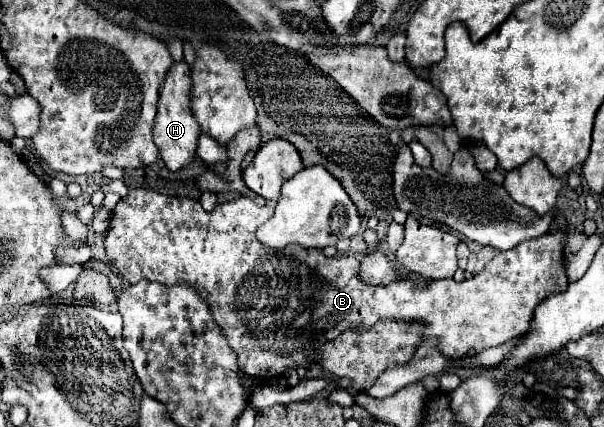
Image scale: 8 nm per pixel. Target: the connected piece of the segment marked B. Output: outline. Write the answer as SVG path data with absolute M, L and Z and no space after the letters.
M133 188L129 190L127 196L123 196L115 210L111 212L111 224L109 224L109 232L107 232L107 238L105 238L105 252L107 252L107 258L115 264L115 268L123 274L123 278L129 282L129 284L137 284L139 280L149 280L149 282L159 282L159 284L177 284L177 282L187 282L191 286L195 286L203 296L205 300L209 302L211 306L211 312L213 312L213 318L217 320L217 324L225 330L225 336L229 340L229 344L233 346L233 350L239 354L239 368L251 376L259 376L259 378L265 378L265 380L271 380L273 376L281 376L285 368L295 368L295 366L309 366L315 358L315 352L317 348L339 336L341 332L345 330L351 330L351 328L371 328L377 320L381 318L397 318L397 320L423 320L425 322L425 334L423 338L439 338L439 350L451 358L463 358L471 352L481 352L485 348L491 348L491 346L499 346L511 338L517 338L517 336L523 336L527 330L529 330L529 322L533 320L533 310L545 300L549 298L551 294L557 294L557 292L565 292L569 282L567 282L567 276L565 276L565 270L563 270L563 258L565 258L565 232L563 230L557 230L553 234L543 234L535 240L525 240L521 244L517 244L515 248L507 250L507 252L499 252L479 274L475 274L471 280L463 280L463 282L455 282L453 278L451 280L431 280L427 284L419 284L411 278L403 278L403 280L397 280L393 284L387 284L387 286L371 286L371 284L365 284L361 278L359 278L359 260L353 258L353 256L339 256L339 258L327 258L323 256L321 250L317 248L303 248L299 244L289 244L281 250L275 250L275 248L269 248L265 244L261 244L255 236L257 228L273 216L273 208L271 206L257 206L253 200L249 198L237 198L237 200L231 200L231 202L225 202L225 204L219 204L213 208L213 212L207 212L203 210L203 206L197 202L197 200L191 200L191 198L175 198L175 196L165 196L165 194L159 194L155 190L149 190L149 188Z

